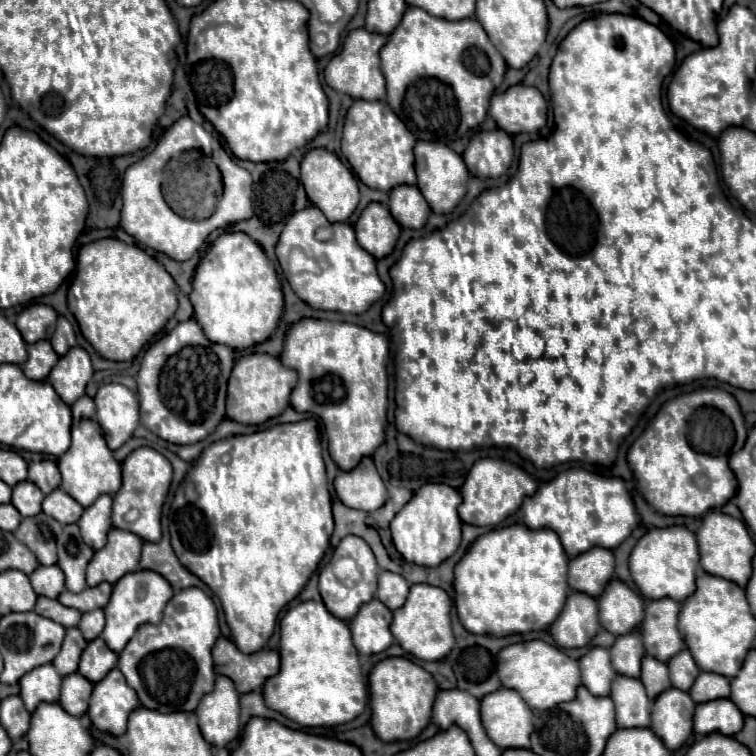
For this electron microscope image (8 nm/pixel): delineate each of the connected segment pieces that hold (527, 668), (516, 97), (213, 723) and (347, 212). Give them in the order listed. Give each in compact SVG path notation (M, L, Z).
M529 640L505 646L497 654L497 674L503 688L513 688L533 710L547 710L565 700L573 700L577 686L581 684L579 664L559 648L543 642Z
M515 84L491 96L489 116L509 134L537 132L547 122L547 102L537 88Z
M217 676L213 692L201 698L195 710L203 738L223 748L239 734L239 692L227 676Z
M313 148L303 156L303 160L301 160L301 182L307 190L311 204L321 208L321 212L327 216L329 222L347 220L359 204L359 188L357 188L355 176L337 158L335 152L329 152L325 148Z

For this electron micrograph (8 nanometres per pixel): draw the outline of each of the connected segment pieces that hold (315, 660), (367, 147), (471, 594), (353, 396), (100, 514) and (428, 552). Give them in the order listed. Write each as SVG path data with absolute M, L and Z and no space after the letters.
M307 600L289 608L281 618L279 628L281 628L279 642L281 670L263 686L265 704L301 726L339 726L359 716L367 704L367 684L361 672L357 648L353 648L353 640L349 636L347 622L333 616L323 602Z
M355 100L345 114L341 150L349 160L353 172L369 188L389 192L391 188L401 184L415 184L415 142L417 138L405 128L405 124L401 124L399 116L389 108L387 102Z
M511 524L479 536L455 566L455 606L461 624L473 634L489 636L547 630L559 616L569 592L567 562L569 558L561 548L559 536L549 528L531 530L525 524Z
M303 318L289 328L289 344L285 336L285 350L281 362L287 368L299 372L299 382L291 392L291 406L297 412L311 412L325 422L329 436L329 454L341 470L351 470L363 456L371 456L377 446L385 440L385 414L387 414L387 362L389 346L387 336L371 332L363 326L349 322L329 322Z
M101 494L89 508L85 508L77 524L85 544L89 544L93 550L101 550L105 546L107 532L111 530L111 496Z
M423 484L391 522L397 552L407 562L415 562L419 566L439 566L455 554L461 542L461 518L457 516L459 504L461 494L455 488L449 488L447 484Z

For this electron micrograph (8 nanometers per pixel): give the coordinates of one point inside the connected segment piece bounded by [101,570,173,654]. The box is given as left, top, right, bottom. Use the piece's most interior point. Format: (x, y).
(138, 598)

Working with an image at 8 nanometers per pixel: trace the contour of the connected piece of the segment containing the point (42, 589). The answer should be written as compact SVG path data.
M57 564L53 566L37 566L29 574L31 586L39 596L57 598L65 590L65 576Z

